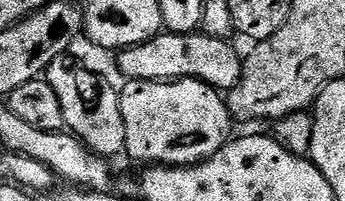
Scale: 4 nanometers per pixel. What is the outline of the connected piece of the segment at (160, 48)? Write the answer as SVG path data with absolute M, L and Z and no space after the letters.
M161 33L144 43L123 48L117 54L120 56L116 59L116 67L128 81L170 83L174 79L197 79L209 83L221 93L227 93L241 79L243 69L243 58L236 53L232 45L229 40L210 37L203 33Z

